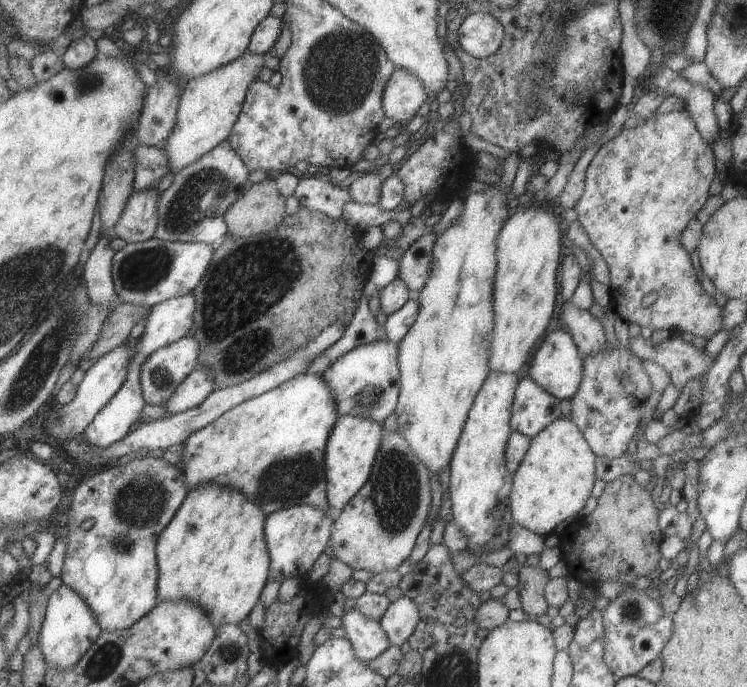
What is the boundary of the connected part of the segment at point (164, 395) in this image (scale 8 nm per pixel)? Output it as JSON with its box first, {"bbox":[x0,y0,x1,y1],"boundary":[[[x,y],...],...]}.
{"bbox":[139,336,198,405],"boundary":[[[183,336],[176,342],[170,343],[149,354],[141,364],[139,384],[141,394],[146,404],[161,405],[173,392],[175,388],[191,373],[191,370],[198,365],[197,340],[193,336]]]}

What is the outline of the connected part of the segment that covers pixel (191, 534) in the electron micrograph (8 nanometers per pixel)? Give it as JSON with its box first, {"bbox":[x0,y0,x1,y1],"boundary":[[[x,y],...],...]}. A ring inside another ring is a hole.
{"bbox":[155,482,269,624],"boundary":[[[201,482],[191,488],[155,544],[157,602],[187,600],[209,614],[211,624],[238,624],[259,601],[269,576],[263,536],[265,514],[239,490]]]}

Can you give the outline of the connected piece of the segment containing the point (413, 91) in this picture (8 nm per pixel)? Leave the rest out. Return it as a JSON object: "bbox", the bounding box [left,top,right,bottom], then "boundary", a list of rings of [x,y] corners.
{"bbox":[381,68,425,126],"boundary":[[[395,68],[385,84],[381,96],[384,118],[391,118],[395,126],[407,124],[425,102],[421,82],[407,70]]]}

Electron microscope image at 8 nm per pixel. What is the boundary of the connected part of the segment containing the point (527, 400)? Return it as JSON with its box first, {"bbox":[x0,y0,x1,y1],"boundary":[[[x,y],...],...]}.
{"bbox":[511,378,562,438],"boundary":[[[521,378],[511,404],[511,431],[521,432],[528,438],[539,434],[553,420],[562,417],[559,403],[531,378]]]}

